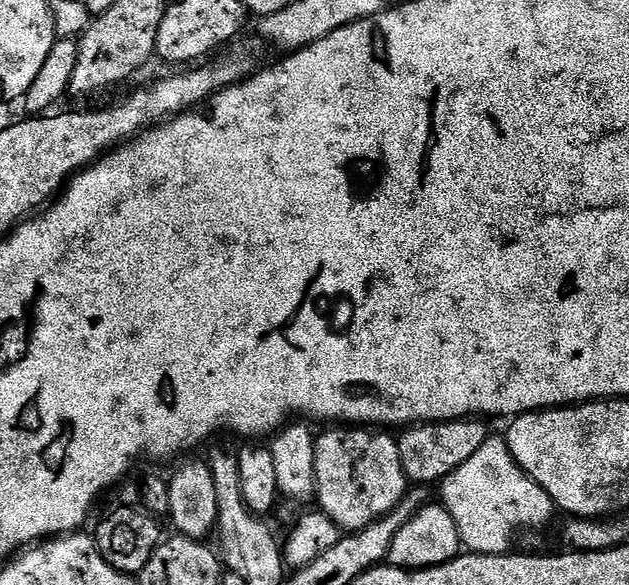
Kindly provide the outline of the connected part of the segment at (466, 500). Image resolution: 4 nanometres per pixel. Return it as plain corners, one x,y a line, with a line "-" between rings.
488,438
473,458
461,462
453,474
441,481
442,488
441,504
456,523
462,547
471,554
502,556
510,553
511,543
518,532
526,528
543,528
557,516
549,494
545,494
529,474
525,474
503,438

